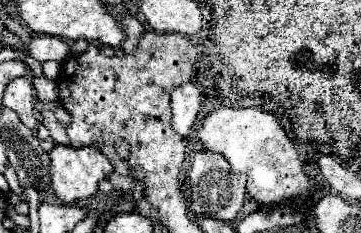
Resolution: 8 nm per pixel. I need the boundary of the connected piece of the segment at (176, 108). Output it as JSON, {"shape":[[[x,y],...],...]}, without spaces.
{"shape":[[[187,81],[185,85],[177,87],[171,93],[171,111],[173,111],[173,119],[171,125],[173,129],[181,135],[181,137],[189,137],[193,131],[195,121],[207,113],[203,109],[203,95],[201,91],[195,87],[193,81]]]}

